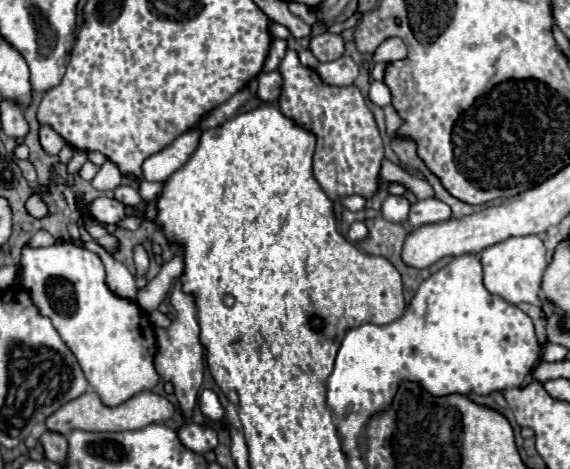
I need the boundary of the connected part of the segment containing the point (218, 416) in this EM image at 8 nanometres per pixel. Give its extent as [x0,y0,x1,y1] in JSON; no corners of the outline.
[200,390,224,422]

